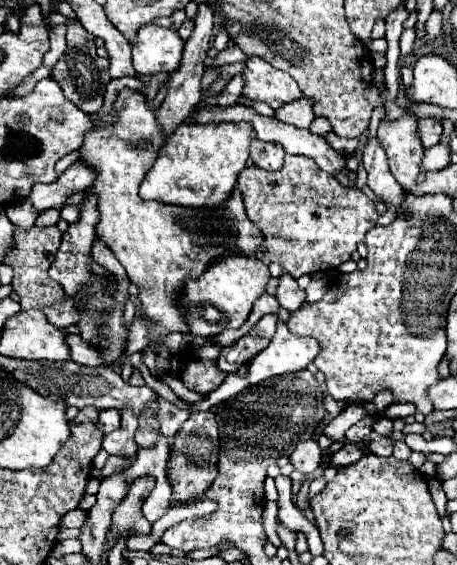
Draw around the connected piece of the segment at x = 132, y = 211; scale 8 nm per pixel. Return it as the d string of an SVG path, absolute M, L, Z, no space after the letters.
M124 88L112 104L108 118L94 120L94 128L84 134L84 144L76 160L96 172L92 186L84 190L84 198L92 194L98 198L100 222L96 226L96 236L126 268L130 282L140 288L138 298L146 318L152 320L150 340L158 340L168 332L188 332L174 304L186 276L198 278L210 262L232 252L254 256L260 244L260 230L248 220L238 188L224 206L208 212L146 202L138 196L140 182L154 166L166 138L160 122L156 122L154 112L146 104L146 96L132 88Z

